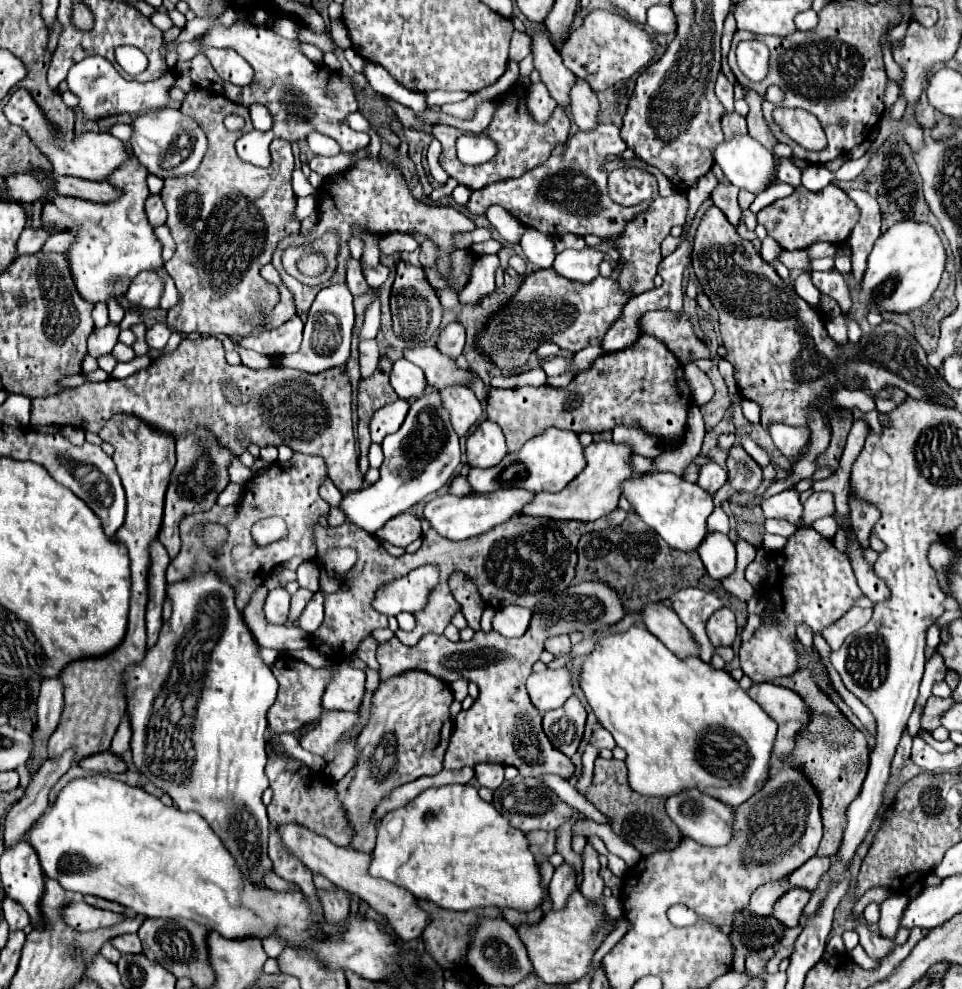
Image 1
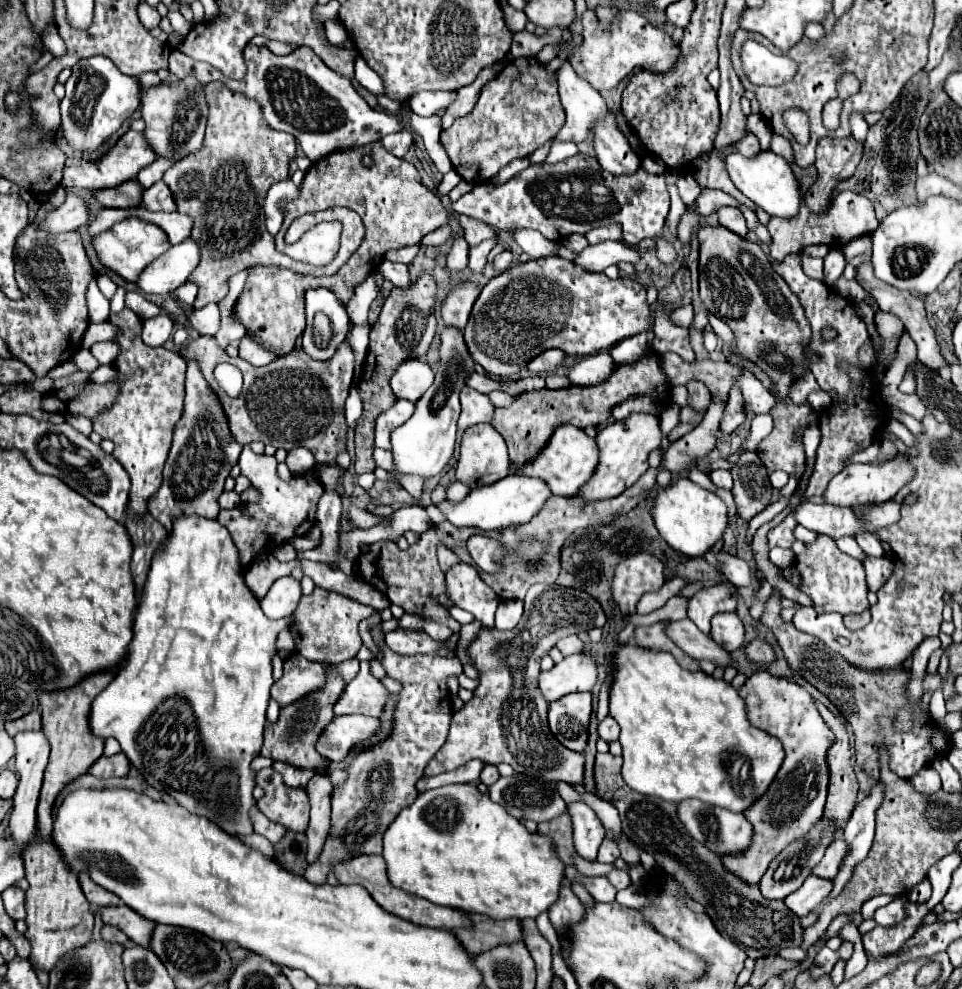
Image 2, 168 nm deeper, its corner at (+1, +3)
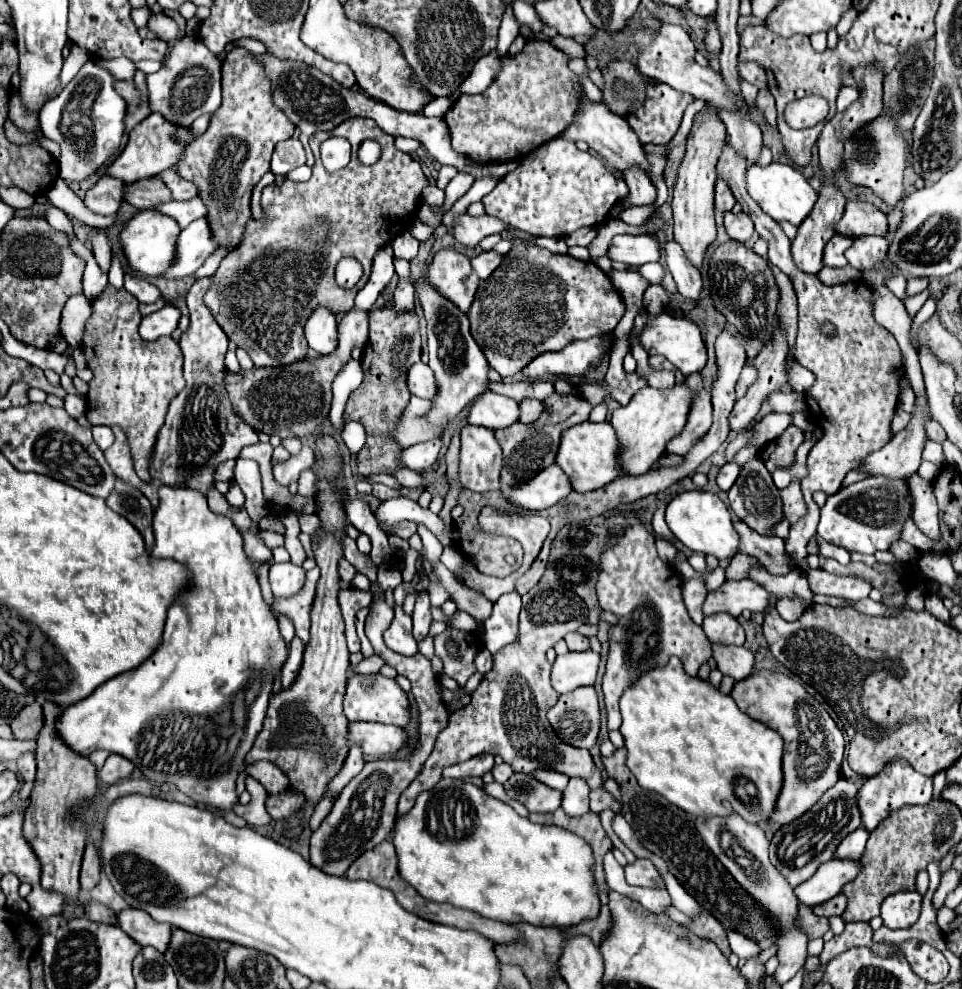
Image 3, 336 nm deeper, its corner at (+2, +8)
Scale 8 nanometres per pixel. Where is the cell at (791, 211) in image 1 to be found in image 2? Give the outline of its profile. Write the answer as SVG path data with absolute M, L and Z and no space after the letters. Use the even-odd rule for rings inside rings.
M842 191L842 193L834 195L832 205L824 215L810 213L806 209L806 205L802 203L802 213L798 213L798 217L792 217L792 219L772 217L770 223L766 225L770 229L770 237L772 237L770 255L772 255L772 259L780 261L782 257L786 257L786 253L800 251L802 245L818 245L818 243L828 245L830 249L842 249L856 237L872 235L876 231L878 223L880 221L874 215L874 207L864 195L858 195L852 191Z

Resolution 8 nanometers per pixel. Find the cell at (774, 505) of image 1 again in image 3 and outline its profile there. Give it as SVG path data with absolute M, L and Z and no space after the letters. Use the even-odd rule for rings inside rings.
M881 476L865 478L827 498L821 508L817 534L835 546L857 550L861 554L875 554L877 550L889 550L891 542L899 540L903 522L909 516L911 498L905 480L887 480Z

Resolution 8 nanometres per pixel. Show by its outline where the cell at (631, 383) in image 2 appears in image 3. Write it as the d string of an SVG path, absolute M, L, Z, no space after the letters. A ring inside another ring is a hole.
M553 392L553 396L549 396L549 400L545 400L543 404L545 404L545 410L541 412L537 422L533 424L517 422L517 424L511 424L509 428L499 428L495 432L503 448L503 460L505 460L505 470L501 472L501 490L509 490L511 486L533 478L539 470L553 464L559 448L561 432L565 428L571 428L575 424L589 420L589 412L593 408L581 394L559 394L559 392ZM527 472L533 472L533 474L527 474Z

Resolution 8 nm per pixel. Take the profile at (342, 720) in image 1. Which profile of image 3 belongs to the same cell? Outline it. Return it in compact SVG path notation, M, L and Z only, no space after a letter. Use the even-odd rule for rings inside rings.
M351 722L347 732L347 744L359 746L363 754L383 758L387 754L397 752L407 740L403 728L385 726L377 722Z

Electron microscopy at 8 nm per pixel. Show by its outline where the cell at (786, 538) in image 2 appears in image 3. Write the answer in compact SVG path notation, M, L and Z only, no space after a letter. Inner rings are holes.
M723 142L721 156L717 162L717 178L727 182L735 200L743 206L743 212L753 220L757 234L769 242L769 262L775 264L781 272L785 272L795 286L795 294L799 300L799 334L795 342L795 358L801 366L805 366L817 376L815 386L811 388L811 392L807 392L807 406L811 414L809 420L823 430L823 436L807 456L807 476L801 480L807 514L801 516L795 524L791 524L785 548L789 556L795 562L799 562L799 568L807 572L805 576L815 594L861 600L867 598L873 588L867 580L861 580L853 574L829 574L823 568L813 570L807 564L807 544L815 534L819 522L819 506L813 502L811 496L817 490L823 490L825 494L837 492L847 472L853 470L859 464L859 460L863 460L877 448L883 448L891 440L893 434L889 430L889 424L895 414L899 390L907 384L903 372L903 356L893 334L873 320L871 290L865 282L853 280L839 286L827 286L815 274L805 274L795 268L791 256L791 240L783 234L779 224L769 214L765 214L757 206L757 202L747 194L745 168L745 158L739 152L735 152L731 144ZM825 320L835 324L837 328L837 336L831 340L819 332L819 326Z

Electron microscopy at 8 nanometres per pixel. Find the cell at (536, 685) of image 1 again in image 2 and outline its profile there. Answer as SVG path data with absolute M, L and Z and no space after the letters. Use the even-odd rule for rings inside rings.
M586 653L570 655L570 657L564 657L560 663L556 663L550 671L540 673L540 691L548 701L556 701L574 691L592 691L592 687L596 685L596 679L598 679L598 667Z

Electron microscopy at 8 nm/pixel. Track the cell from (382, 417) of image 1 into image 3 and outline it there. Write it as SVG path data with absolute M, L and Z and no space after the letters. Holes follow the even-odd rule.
M411 396L407 408L401 412L399 420L397 420L397 428L393 432L395 442L401 448L409 448L417 442L427 442L439 436L439 432L435 432L431 426L427 428L427 422L423 420L423 414L429 408L429 400L421 400L417 396Z

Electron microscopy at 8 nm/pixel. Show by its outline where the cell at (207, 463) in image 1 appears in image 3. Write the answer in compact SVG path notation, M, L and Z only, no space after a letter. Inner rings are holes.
M211 278L197 280L189 294L187 294L187 306L191 312L191 324L189 330L181 336L179 346L183 350L183 376L185 376L185 388L173 398L167 420L157 436L155 452L151 458L151 478L153 482L143 482L135 470L129 446L125 442L125 434L121 428L113 426L115 442L111 448L105 450L105 458L111 464L113 472L125 480L127 484L133 484L133 488L139 488L151 502L153 508L159 506L159 488L161 486L173 486L173 488L189 488L197 490L203 496L213 488L215 484L215 470L221 462L233 460L239 456L243 446L257 444L257 432L249 424L245 424L231 408L231 402L227 398L227 392L223 388L223 376L225 376L225 352L229 338L213 320L213 314L209 312L207 304L203 302L205 292L211 288Z

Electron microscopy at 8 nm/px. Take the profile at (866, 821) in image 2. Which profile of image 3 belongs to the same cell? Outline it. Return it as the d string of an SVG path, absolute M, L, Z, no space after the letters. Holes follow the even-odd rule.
M903 760L889 762L877 776L867 778L857 792L857 808L861 812L861 826L867 832L871 832L877 828L881 820L889 816L891 810L897 810L903 804L927 804L931 798L933 798L933 780L929 776L921 776Z

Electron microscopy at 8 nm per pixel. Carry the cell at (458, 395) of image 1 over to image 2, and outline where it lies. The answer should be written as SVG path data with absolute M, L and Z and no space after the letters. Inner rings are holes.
M464 387L460 393L460 401L462 401L462 413L458 419L460 429L468 429L478 423L492 423L492 415L494 415L496 407L492 405L492 401L486 395L482 395L470 387Z

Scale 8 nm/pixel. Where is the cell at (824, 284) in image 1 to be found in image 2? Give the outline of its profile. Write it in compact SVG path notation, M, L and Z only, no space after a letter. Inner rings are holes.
M830 249L830 253L824 259L824 277L826 277L826 285L834 285L838 281L838 277L842 275L846 265L844 253L840 249Z

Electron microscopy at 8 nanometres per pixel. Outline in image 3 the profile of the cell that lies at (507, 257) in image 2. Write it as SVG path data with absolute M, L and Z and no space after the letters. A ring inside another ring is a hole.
M481 252L479 256L471 258L471 266L485 280L501 264L501 260L503 260L503 254L499 254L499 252Z

